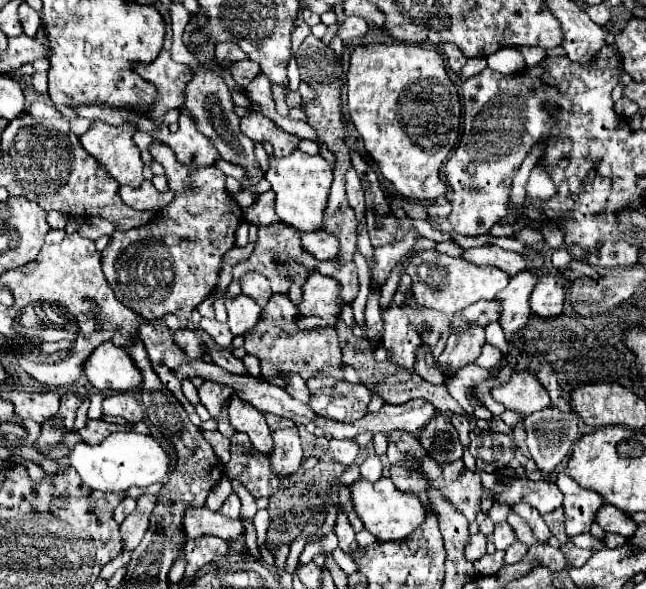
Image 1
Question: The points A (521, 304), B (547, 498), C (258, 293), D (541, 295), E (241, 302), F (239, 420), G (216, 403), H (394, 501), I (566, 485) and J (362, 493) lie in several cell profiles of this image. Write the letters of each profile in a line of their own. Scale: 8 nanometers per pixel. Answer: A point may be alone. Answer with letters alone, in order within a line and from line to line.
A
B
C
D
E
F
G
H J
I

